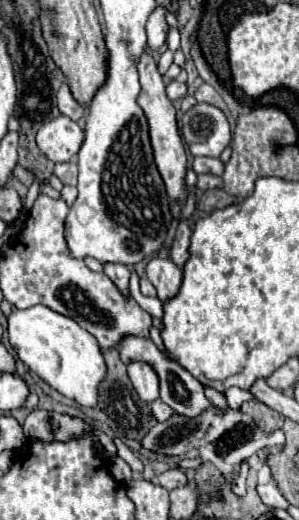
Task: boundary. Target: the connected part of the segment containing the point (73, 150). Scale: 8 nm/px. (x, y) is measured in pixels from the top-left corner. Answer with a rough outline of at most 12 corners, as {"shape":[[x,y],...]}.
{"shape":[[59,115],[39,129],[37,145],[55,163],[71,161],[83,129]]}

